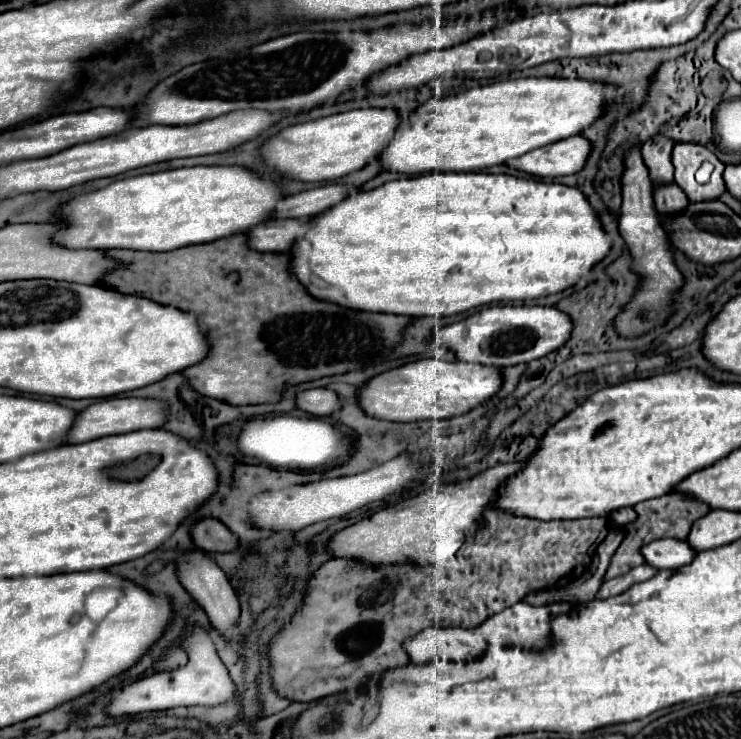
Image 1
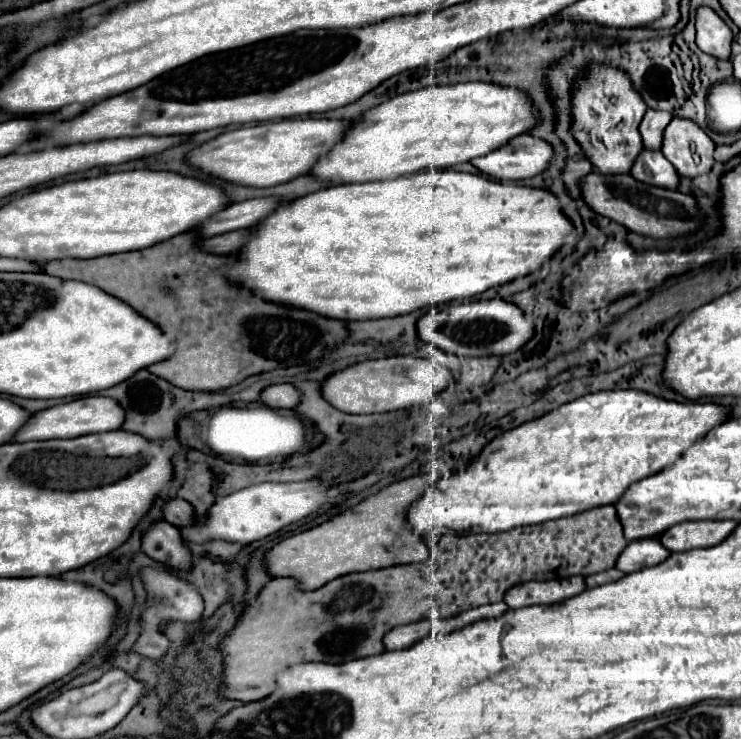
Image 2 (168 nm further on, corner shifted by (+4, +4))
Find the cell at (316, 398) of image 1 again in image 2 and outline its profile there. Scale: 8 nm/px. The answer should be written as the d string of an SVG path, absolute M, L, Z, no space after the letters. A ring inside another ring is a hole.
M292 383L270 385L262 391L262 403L272 409L294 409L298 407L298 401L302 401L302 393Z

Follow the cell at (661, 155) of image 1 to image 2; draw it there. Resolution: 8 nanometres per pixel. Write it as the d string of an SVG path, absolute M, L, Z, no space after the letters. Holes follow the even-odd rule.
M652 109L646 111L646 115L640 123L644 149L662 149L664 129L670 123L670 119L672 119L672 115L666 111L652 111Z

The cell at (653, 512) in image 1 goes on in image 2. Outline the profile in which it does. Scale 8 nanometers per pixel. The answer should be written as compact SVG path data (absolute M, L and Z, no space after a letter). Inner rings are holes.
M614 505L596 507L574 517L538 523L532 527L514 527L502 533L447 534L442 537L429 536L425 540L430 550L436 550L436 556L433 555L422 564L350 573L326 583L316 591L304 591L294 581L284 577L272 579L260 591L256 601L244 611L240 625L220 643L220 649L226 651L226 697L240 701L260 701L262 697L268 697L276 689L276 675L290 665L302 663L304 657L306 661L346 663L352 659L380 655L384 653L382 637L390 629L404 623L416 623L420 619L448 619L480 605L498 603L504 599L504 593L510 587L522 581L570 577L580 573L592 575L604 571L616 565L616 559L628 545Z

